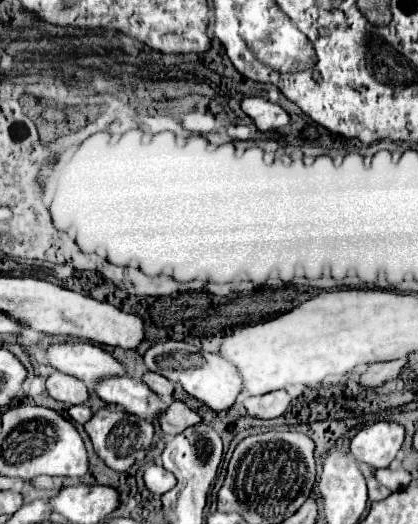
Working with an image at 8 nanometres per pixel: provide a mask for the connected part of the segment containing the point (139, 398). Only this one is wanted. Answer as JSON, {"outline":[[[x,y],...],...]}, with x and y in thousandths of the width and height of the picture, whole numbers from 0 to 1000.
{"outline":[[[254,718],[234,725],[225,748],[258,771],[282,771],[311,790],[373,798],[397,771],[340,729],[301,718]]]}

